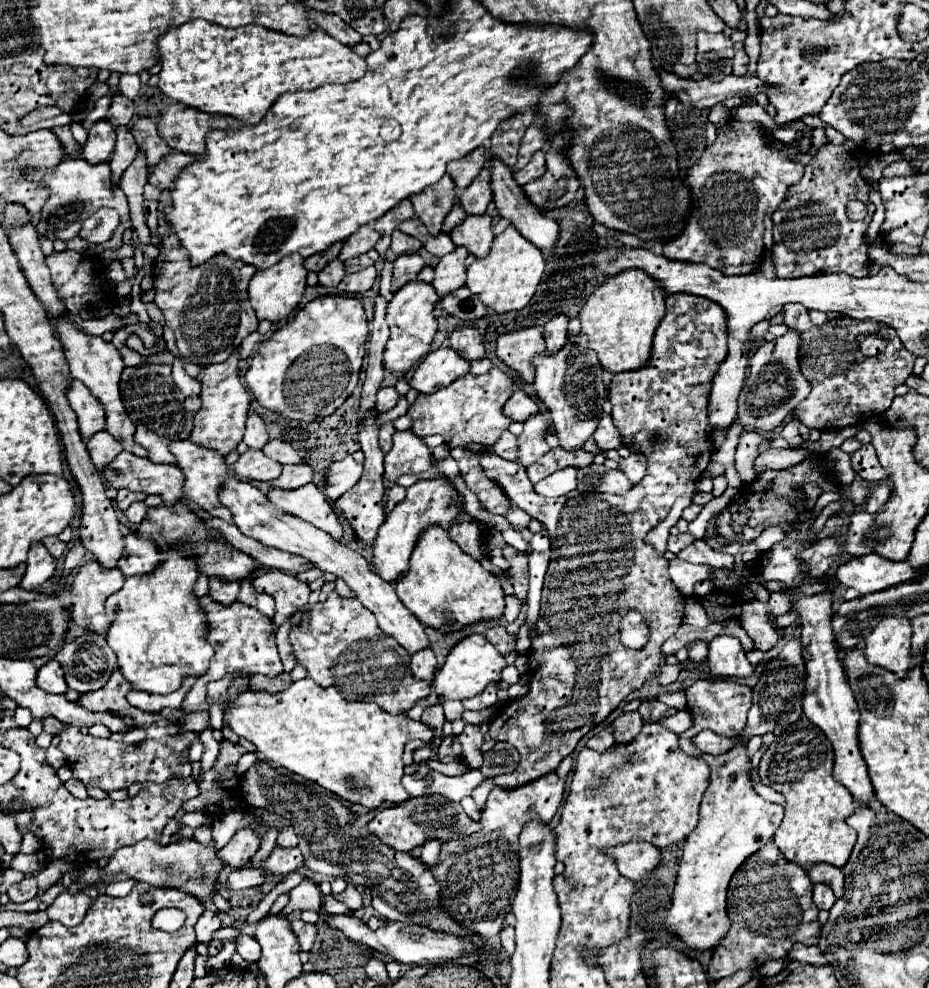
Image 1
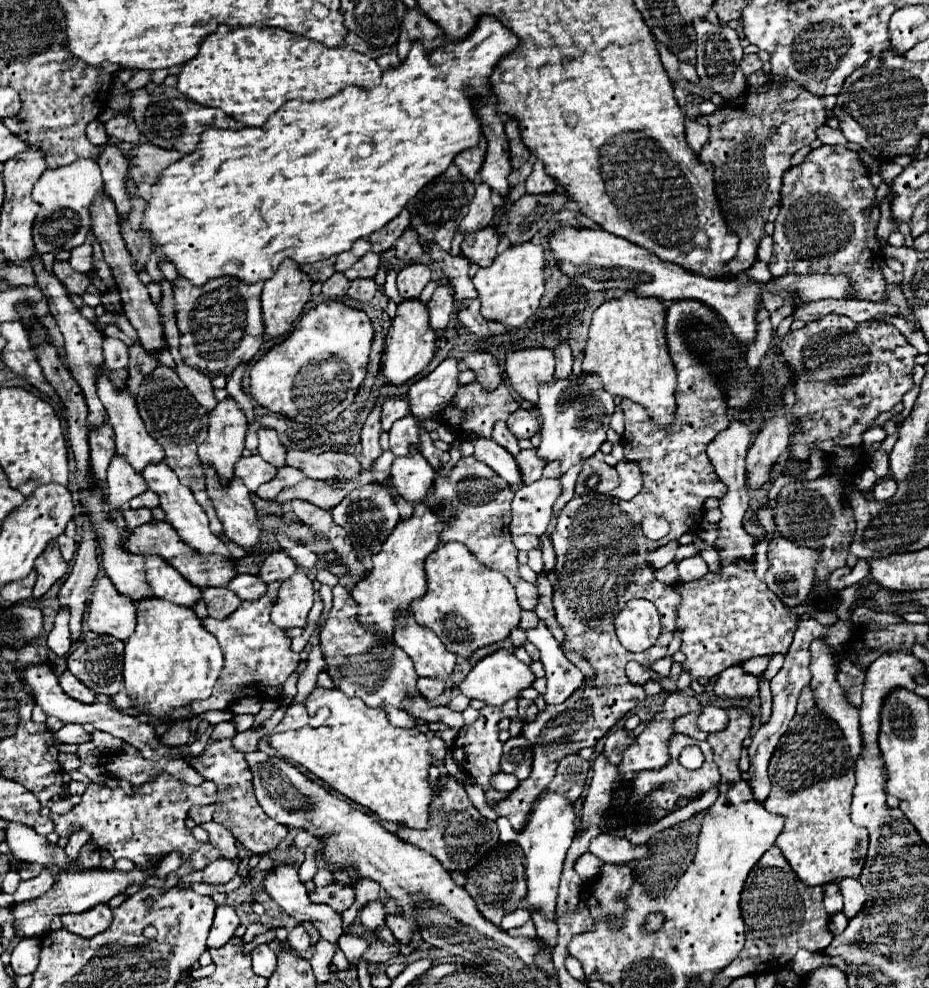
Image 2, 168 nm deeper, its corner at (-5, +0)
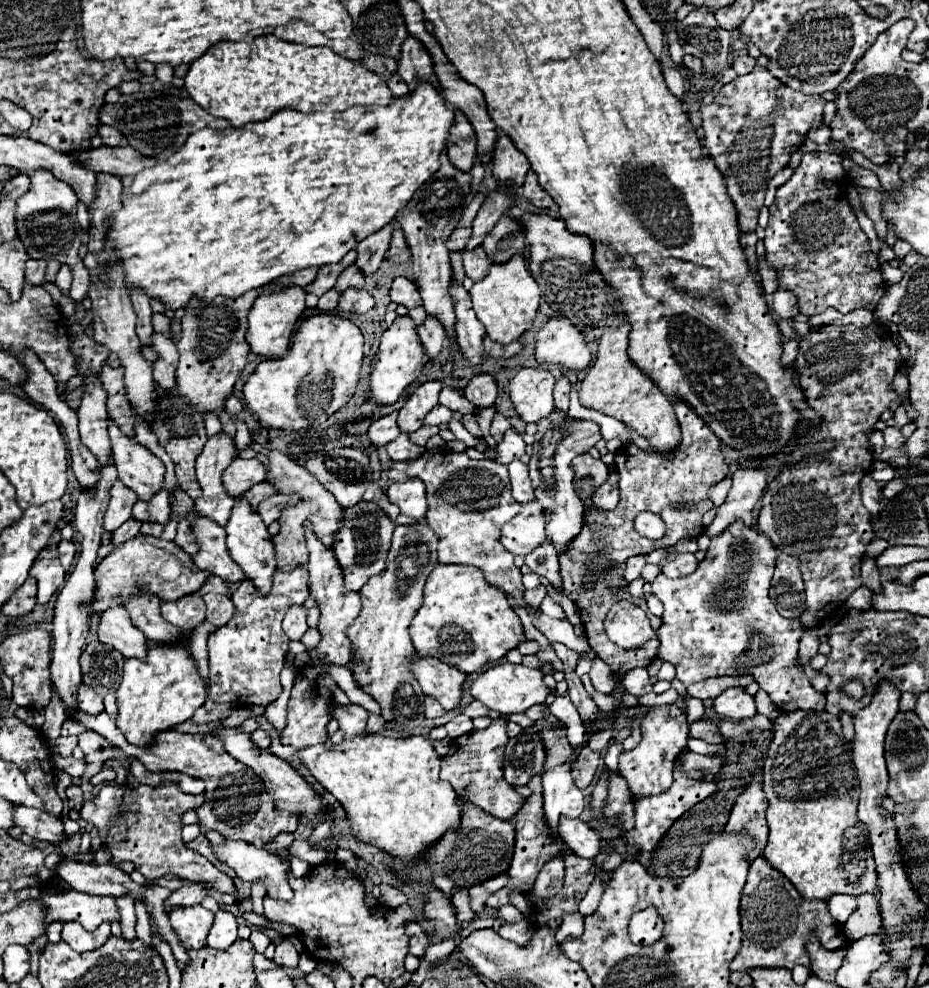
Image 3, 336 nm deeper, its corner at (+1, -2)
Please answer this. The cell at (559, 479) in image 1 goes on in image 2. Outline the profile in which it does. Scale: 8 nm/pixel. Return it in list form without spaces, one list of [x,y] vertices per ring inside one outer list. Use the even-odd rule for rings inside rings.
[[[539,479],[531,485],[523,485],[513,498],[511,533],[543,535],[553,515],[553,503],[563,493],[559,479]]]

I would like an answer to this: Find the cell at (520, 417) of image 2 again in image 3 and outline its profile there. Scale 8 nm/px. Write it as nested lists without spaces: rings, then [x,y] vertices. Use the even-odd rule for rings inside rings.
[[[509,429],[503,437],[503,441],[495,449],[495,461],[503,463],[503,465],[509,465],[511,461],[519,459],[523,453],[525,453],[523,437],[515,429]]]

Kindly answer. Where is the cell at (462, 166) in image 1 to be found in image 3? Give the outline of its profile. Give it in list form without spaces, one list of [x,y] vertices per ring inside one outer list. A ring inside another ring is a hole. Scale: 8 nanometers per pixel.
[[[455,111],[455,121],[451,127],[451,135],[449,135],[449,161],[457,169],[467,173],[473,167],[475,155],[477,155],[475,131],[469,119],[461,111]]]

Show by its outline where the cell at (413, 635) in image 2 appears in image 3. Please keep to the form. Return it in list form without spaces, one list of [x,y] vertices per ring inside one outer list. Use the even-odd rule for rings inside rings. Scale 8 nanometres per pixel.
[[[419,655],[411,659],[411,669],[425,695],[435,697],[445,711],[455,711],[461,707],[465,675],[455,667],[435,661],[435,657],[421,659]]]

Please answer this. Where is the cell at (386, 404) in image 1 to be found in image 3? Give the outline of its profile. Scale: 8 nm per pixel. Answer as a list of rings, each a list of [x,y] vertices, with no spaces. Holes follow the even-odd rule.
[[[393,411],[391,415],[385,415],[381,419],[377,419],[371,427],[369,427],[369,441],[375,447],[383,447],[387,443],[391,443],[397,435],[399,435],[399,427],[397,427],[397,411]]]

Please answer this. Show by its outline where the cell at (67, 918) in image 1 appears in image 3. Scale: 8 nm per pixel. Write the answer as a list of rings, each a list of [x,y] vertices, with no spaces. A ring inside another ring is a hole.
[[[71,923],[71,925],[63,925],[63,931],[61,931],[61,939],[79,953],[87,953],[103,947],[109,935],[111,935],[109,925],[101,925],[95,933],[87,933],[81,925]]]

